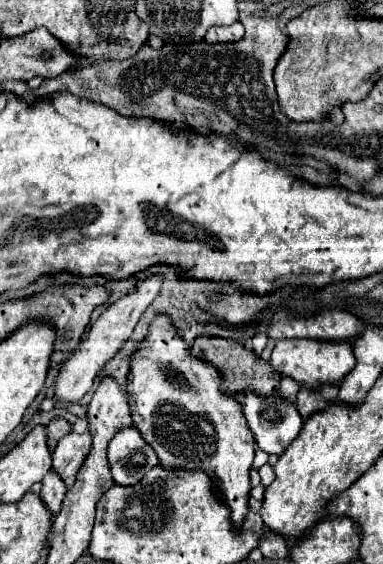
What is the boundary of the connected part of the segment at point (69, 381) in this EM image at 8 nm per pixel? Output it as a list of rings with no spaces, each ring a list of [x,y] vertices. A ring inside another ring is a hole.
[[[151,276],[143,282],[139,282],[137,290],[133,294],[129,294],[127,298],[121,298],[119,302],[115,302],[113,306],[109,306],[101,316],[99,320],[93,324],[89,336],[81,342],[79,350],[73,352],[61,366],[59,370],[59,376],[55,380],[55,400],[61,400],[61,402],[79,402],[87,390],[93,386],[93,380],[95,376],[103,370],[103,366],[123,348],[123,344],[131,338],[133,334],[133,328],[135,324],[139,322],[141,314],[145,312],[145,308],[155,300],[155,296],[159,294],[159,288],[161,288],[161,282],[163,278],[159,276]]]

